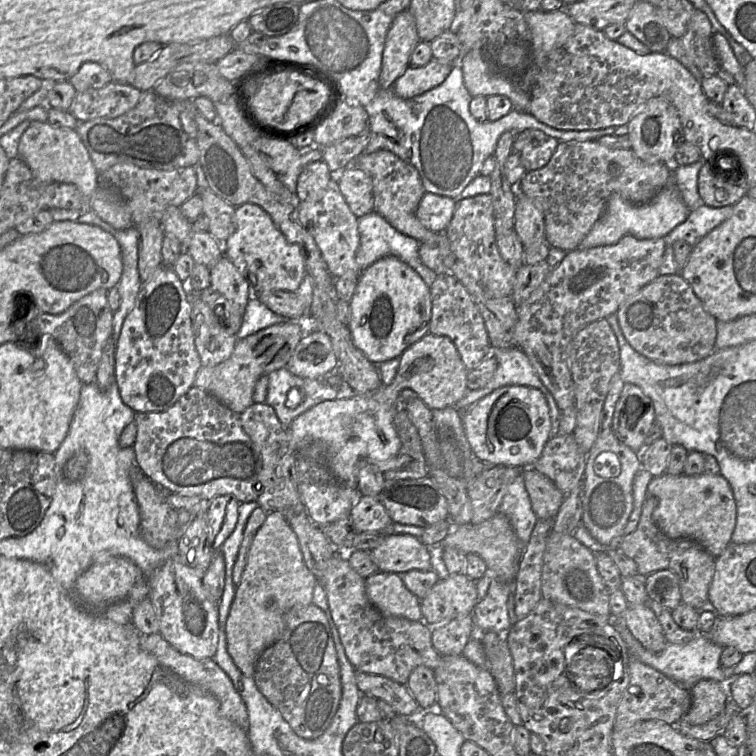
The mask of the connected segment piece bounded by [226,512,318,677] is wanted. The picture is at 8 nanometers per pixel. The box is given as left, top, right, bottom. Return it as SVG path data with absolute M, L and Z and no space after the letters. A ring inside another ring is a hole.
M269 512L250 546L241 582L226 621L227 650L235 665L247 677L252 677L261 653L278 641L285 629L285 615L294 606L312 604L318 582L305 564L298 538L281 512Z

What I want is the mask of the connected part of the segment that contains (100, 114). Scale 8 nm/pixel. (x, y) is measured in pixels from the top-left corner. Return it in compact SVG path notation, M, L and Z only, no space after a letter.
M111 81L102 88L78 92L69 112L79 122L95 118L116 118L133 109L142 91L129 83Z

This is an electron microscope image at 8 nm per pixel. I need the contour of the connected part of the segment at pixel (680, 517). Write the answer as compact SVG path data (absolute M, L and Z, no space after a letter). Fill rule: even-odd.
M667 472L653 477L648 495L657 499L652 518L657 527L669 538L690 538L697 541L714 558L732 542L736 525L736 502L732 488L721 475L671 475Z

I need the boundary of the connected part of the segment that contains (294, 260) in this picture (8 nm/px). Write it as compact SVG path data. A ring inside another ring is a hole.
M244 203L235 208L235 230L222 244L224 255L248 282L253 294L284 290L295 292L305 274L304 257L298 245L290 243L271 217L258 205Z

